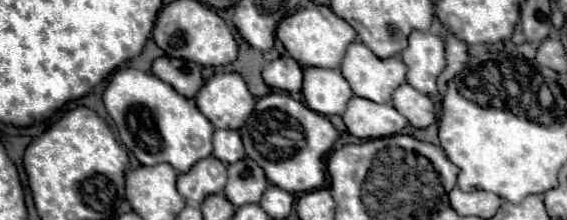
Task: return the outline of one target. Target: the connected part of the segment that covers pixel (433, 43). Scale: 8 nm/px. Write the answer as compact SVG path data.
M413 30L409 46L401 52L407 66L407 84L421 94L435 94L437 76L445 70L445 44L431 32Z

